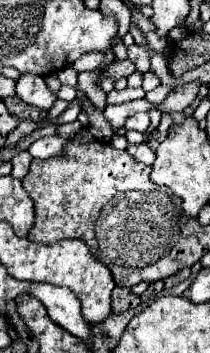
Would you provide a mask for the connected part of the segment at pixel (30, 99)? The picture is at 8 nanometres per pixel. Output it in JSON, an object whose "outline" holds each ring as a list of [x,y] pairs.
{"outline":[[[23,74],[17,80],[17,98],[21,98],[25,104],[37,106],[41,110],[49,110],[53,102],[57,100],[57,94],[53,94],[45,80],[35,74]]]}

